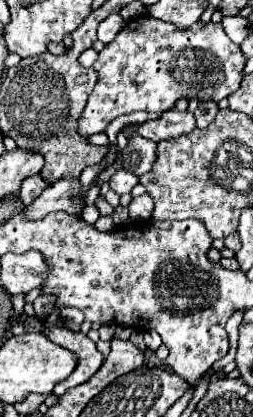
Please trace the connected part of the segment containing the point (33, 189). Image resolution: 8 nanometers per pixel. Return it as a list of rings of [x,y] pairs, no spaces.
[[[41,175],[27,177],[27,179],[23,181],[23,185],[21,185],[19,197],[21,197],[21,201],[23,201],[25,205],[31,205],[47,187],[49,187],[49,185],[47,185],[45,179],[41,179]]]

